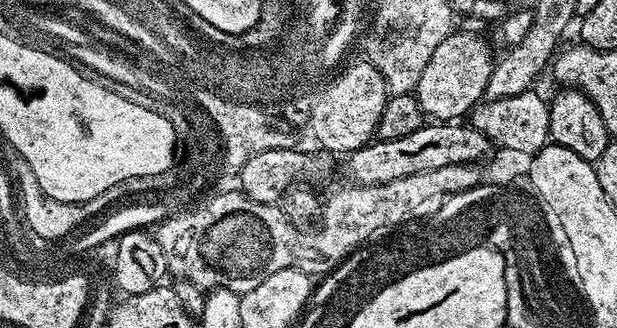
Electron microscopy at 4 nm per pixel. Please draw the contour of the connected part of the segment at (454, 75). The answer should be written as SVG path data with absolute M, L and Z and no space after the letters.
M453 31L438 43L414 90L425 118L436 123L452 123L463 118L460 117L463 113L464 116L471 114L485 100L494 64L494 49L485 38L484 41L472 33Z

